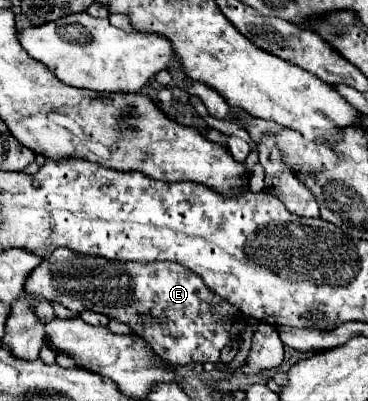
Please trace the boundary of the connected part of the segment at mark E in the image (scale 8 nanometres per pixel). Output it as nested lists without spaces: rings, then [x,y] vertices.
[[[57,248],[39,268],[33,268],[27,278],[27,292],[35,292],[43,300],[59,302],[75,312],[93,310],[121,320],[147,340],[157,356],[175,366],[221,362],[221,350],[249,326],[249,316],[225,298],[215,296],[195,272],[175,262],[123,264]]]

